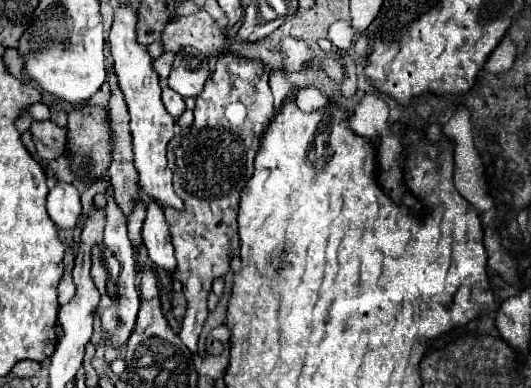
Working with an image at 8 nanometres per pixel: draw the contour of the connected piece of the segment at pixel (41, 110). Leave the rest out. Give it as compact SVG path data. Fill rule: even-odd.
M37 101L37 103L29 105L23 113L31 115L33 119L49 119L49 107L47 107L45 103L41 103L41 101Z

